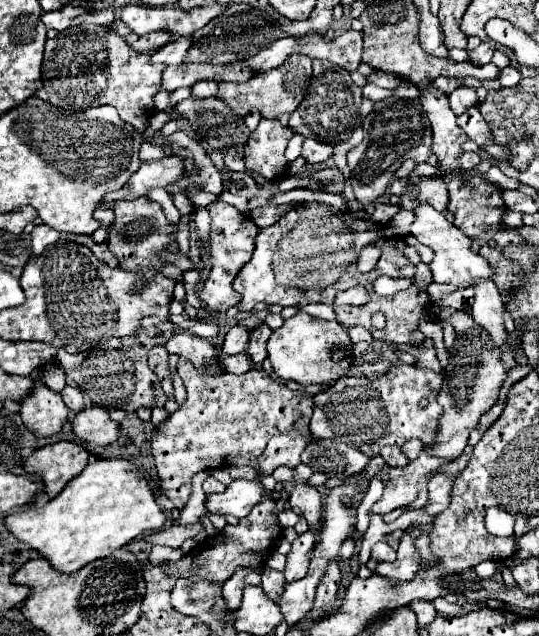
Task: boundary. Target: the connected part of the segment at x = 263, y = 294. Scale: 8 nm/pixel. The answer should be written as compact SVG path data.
M246 263L236 281L234 289L242 295L238 305L240 311L252 311L258 303L274 303L274 275L270 275L270 263Z

